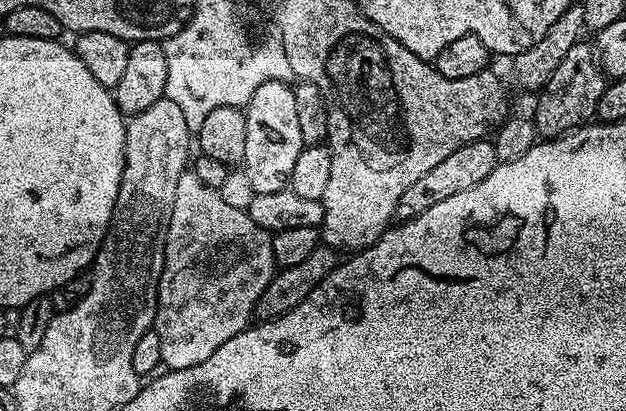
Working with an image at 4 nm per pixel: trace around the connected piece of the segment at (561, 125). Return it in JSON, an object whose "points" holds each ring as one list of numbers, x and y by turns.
{"points":[[587,41,576,42,558,68,554,68,554,76,547,82,543,90,539,91,536,102,536,133,541,139,559,138,562,134,569,134,578,127,591,123,596,118,598,100,602,96,606,85,606,75,600,69,598,55]]}

